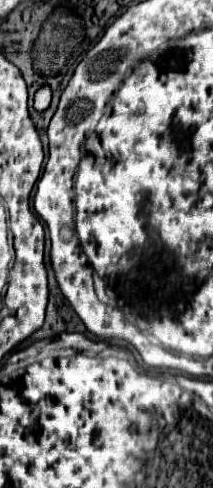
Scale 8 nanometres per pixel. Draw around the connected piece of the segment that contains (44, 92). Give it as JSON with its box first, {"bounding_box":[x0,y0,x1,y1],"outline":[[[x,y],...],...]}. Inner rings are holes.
{"bounding_box":[33,85,51,111],"outline":[[[45,85],[35,93],[33,107],[35,107],[35,111],[45,111],[49,107],[49,103],[51,103],[51,89]]]}

